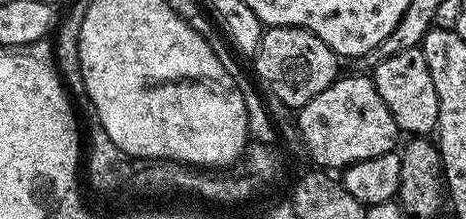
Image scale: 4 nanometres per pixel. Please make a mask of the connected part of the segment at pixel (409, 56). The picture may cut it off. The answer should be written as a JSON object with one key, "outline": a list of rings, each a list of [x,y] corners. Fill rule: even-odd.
{"outline":[[[420,47],[403,50],[386,60],[372,65],[371,75],[379,98],[387,102],[391,118],[395,118],[402,133],[411,132],[414,137],[428,137],[437,127],[439,98],[435,94],[435,82],[431,82],[431,70],[427,70],[427,58],[423,58]]]}

